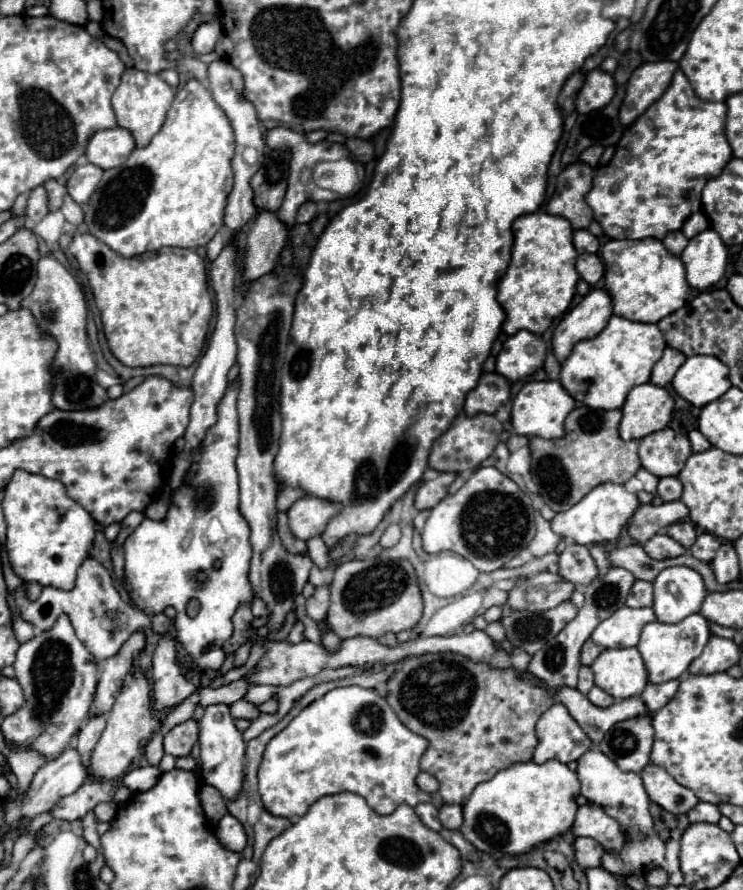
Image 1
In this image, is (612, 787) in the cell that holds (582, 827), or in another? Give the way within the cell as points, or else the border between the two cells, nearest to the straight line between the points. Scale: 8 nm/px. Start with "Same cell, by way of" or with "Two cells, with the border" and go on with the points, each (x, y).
Two cells, with the border (589, 802), (603, 807), (607, 814), (617, 818), (621, 824), (621, 832), (625, 839), (624, 846), (620, 851), (616, 852), (605, 850)

